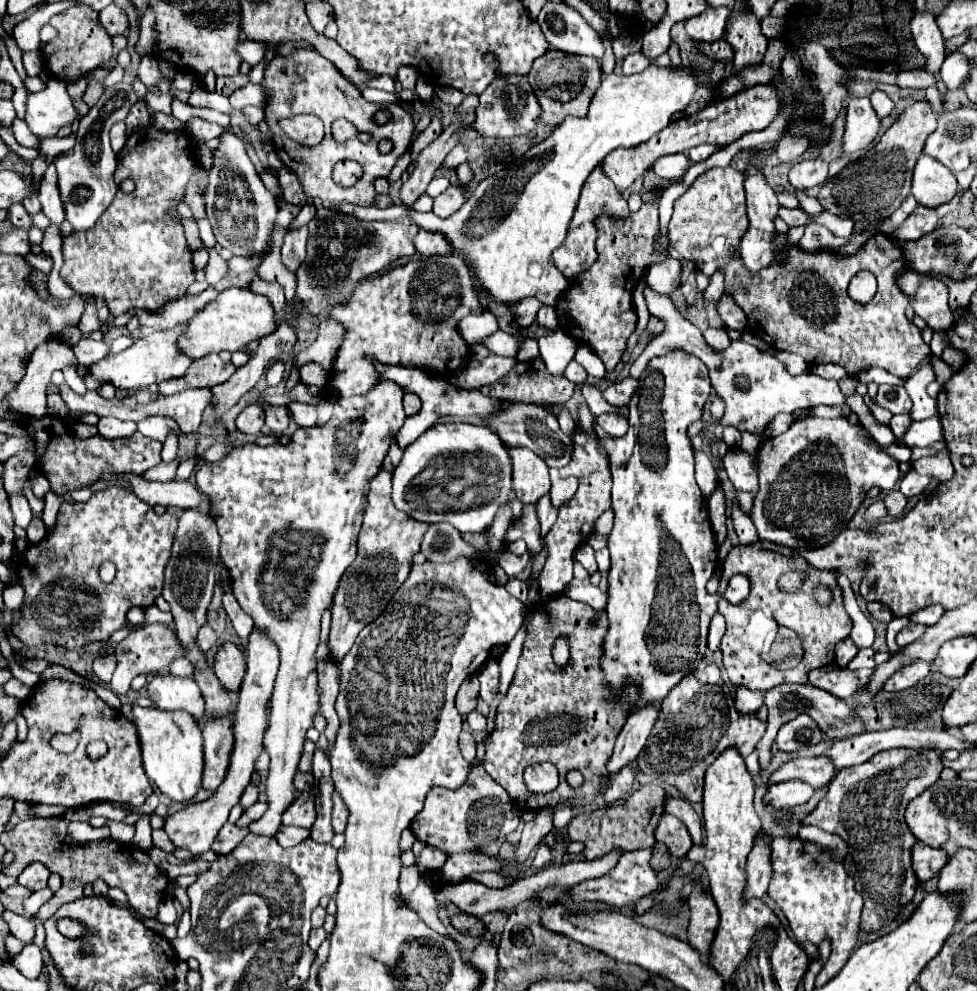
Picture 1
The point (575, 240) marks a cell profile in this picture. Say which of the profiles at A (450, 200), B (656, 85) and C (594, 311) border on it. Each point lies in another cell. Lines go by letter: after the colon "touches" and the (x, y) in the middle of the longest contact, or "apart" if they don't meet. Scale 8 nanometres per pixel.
A: apart
B: touches (568, 228)
C: touches (596, 240)

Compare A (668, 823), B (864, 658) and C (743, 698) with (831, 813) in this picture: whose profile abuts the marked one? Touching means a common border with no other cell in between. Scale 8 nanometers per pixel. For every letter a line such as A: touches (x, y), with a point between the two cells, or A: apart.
A: apart
B: apart
C: apart

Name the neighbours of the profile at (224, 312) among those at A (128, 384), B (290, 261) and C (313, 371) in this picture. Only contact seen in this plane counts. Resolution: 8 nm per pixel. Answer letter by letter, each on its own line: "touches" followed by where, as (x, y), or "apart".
A: touches (180, 346)
B: apart
C: apart

